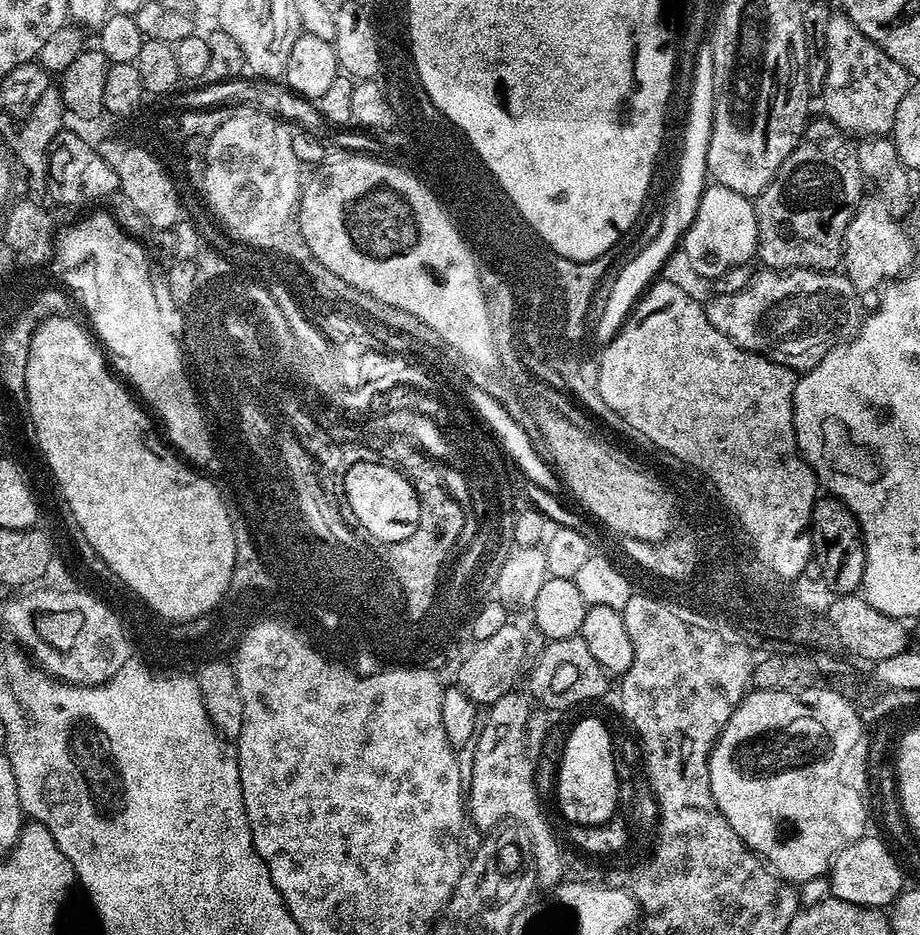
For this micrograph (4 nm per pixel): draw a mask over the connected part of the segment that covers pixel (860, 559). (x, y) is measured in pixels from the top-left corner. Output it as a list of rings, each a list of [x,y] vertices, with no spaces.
[[[835,498],[817,499],[812,507],[812,523],[810,535],[812,537],[812,554],[814,564],[820,567],[819,579],[824,581],[824,587],[836,596],[851,596],[864,583],[864,538],[860,534],[860,524],[856,521],[850,509],[843,502]]]

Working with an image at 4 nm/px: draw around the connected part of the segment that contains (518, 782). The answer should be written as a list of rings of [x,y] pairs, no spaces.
[[[513,690],[496,697],[487,705],[488,713],[485,716],[483,713],[482,723],[471,749],[472,773],[469,776],[467,773],[466,776],[466,816],[471,823],[473,820],[478,827],[484,828],[483,830],[491,830],[507,820],[522,824],[532,839],[537,885],[541,889],[552,890],[565,879],[564,856],[560,853],[560,844],[556,841],[551,826],[544,821],[539,806],[524,804],[532,796],[536,776],[532,773],[532,760],[528,757],[530,749],[526,734],[530,700],[523,691],[521,692]]]

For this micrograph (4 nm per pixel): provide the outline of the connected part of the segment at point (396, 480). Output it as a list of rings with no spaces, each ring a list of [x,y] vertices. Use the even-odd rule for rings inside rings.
[[[375,459],[360,460],[350,465],[343,473],[344,496],[348,499],[348,508],[356,515],[356,520],[381,545],[397,544],[410,538],[419,525],[420,498],[416,495],[411,480],[399,467],[388,464],[376,464]]]

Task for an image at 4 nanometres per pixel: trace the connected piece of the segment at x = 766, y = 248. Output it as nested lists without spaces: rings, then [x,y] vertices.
[[[827,118],[809,119],[800,135],[798,146],[782,162],[774,178],[755,197],[756,210],[756,256],[768,270],[791,270],[812,268],[816,272],[835,269],[844,255],[846,226],[852,221],[853,205],[844,201],[844,187],[861,179],[862,173],[856,161],[853,141],[841,132],[834,121]]]

